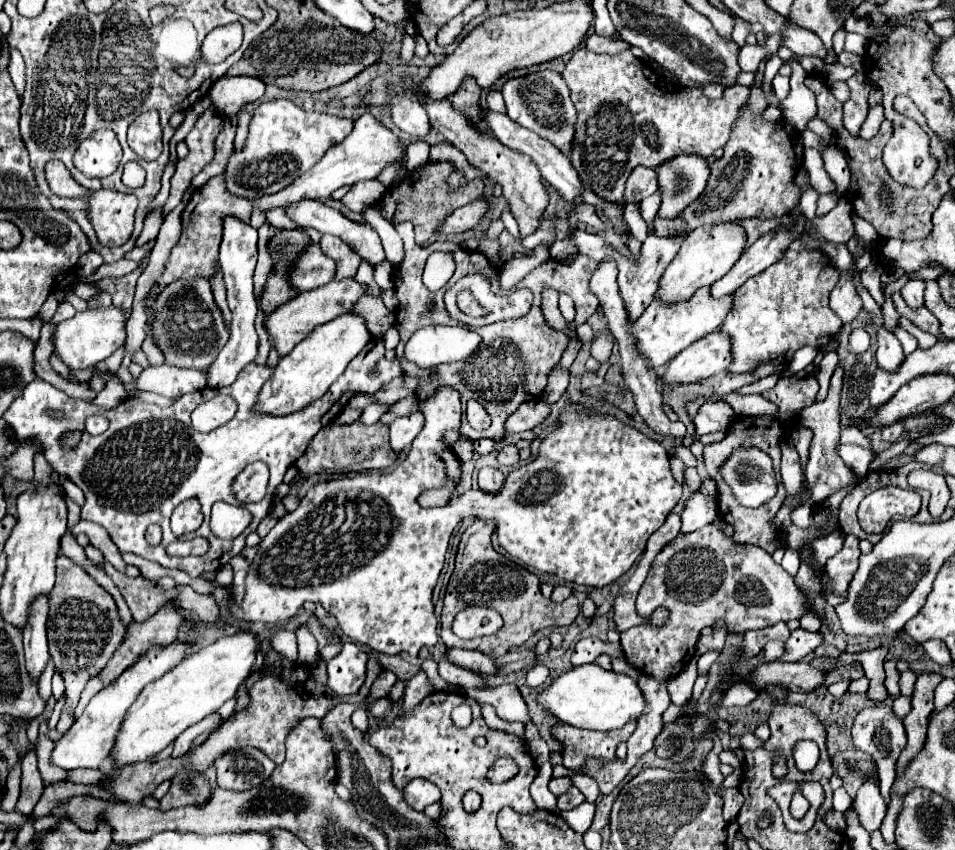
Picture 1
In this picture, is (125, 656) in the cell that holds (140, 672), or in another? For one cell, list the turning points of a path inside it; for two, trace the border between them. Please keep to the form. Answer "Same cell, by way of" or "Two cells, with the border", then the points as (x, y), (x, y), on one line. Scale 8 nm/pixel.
Two cells, with the border (103, 690), (112, 682), (115, 682), (122, 675), (122, 672), (131, 668), (131, 665), (136, 664), (145, 653), (149, 652), (149, 649), (169, 645)

